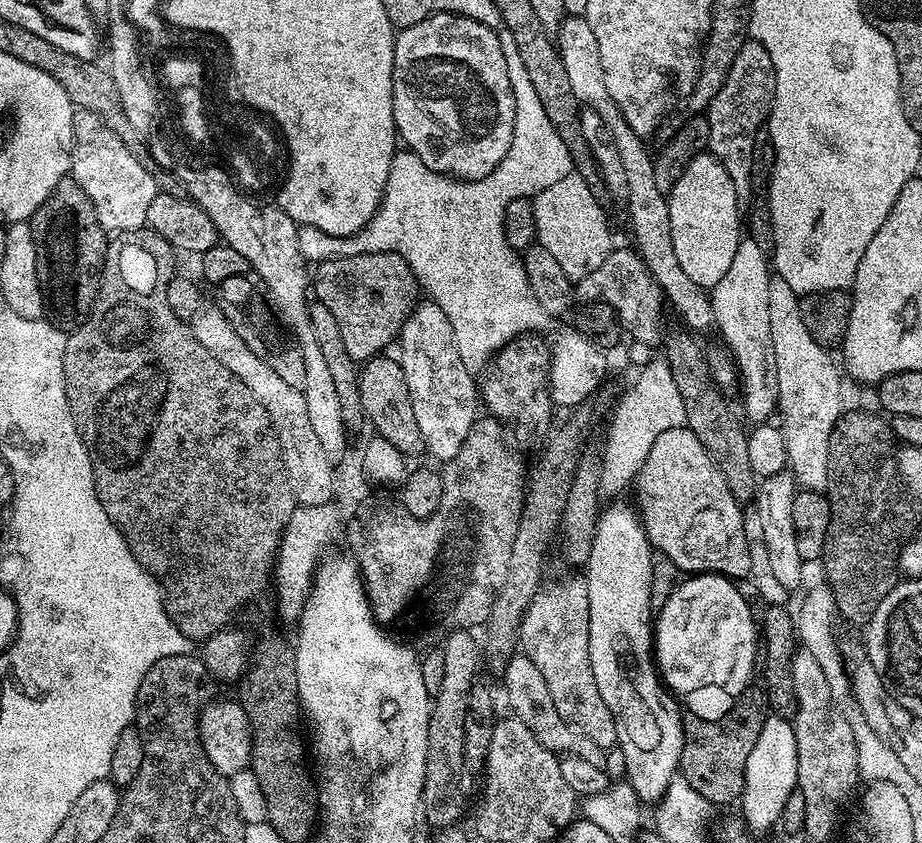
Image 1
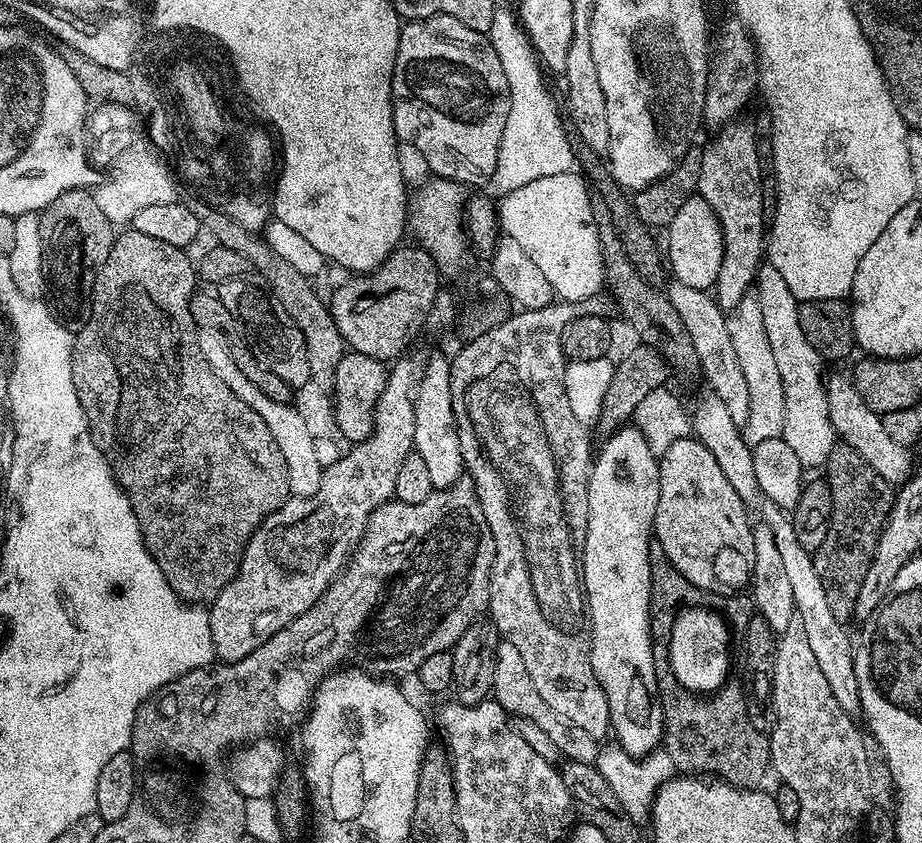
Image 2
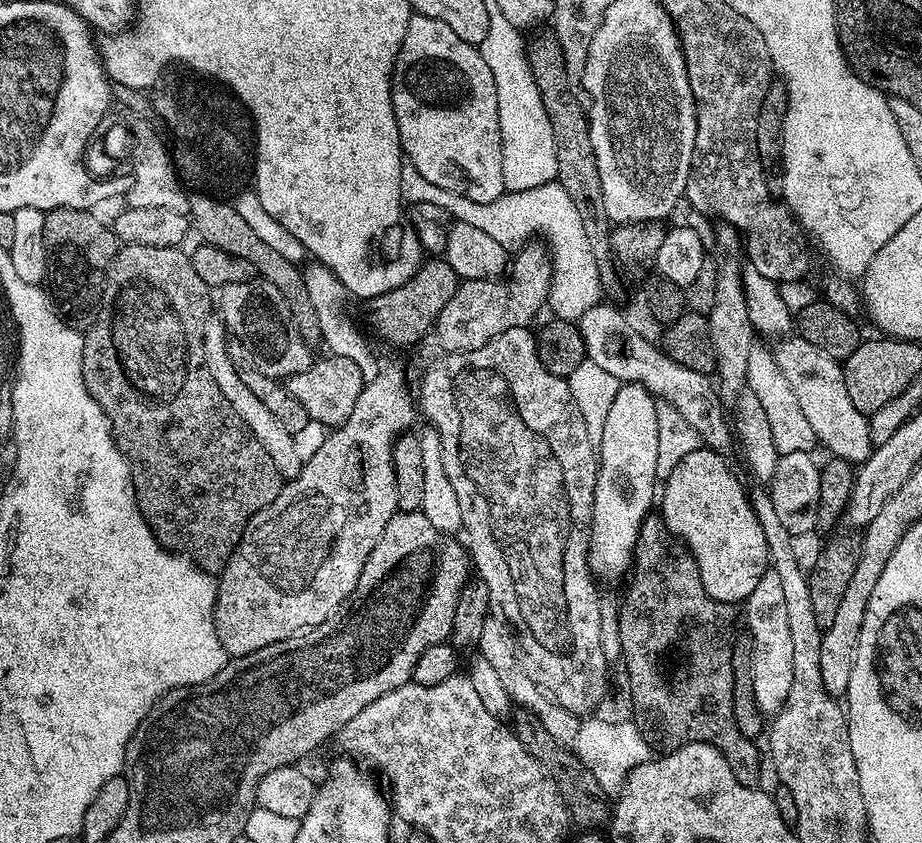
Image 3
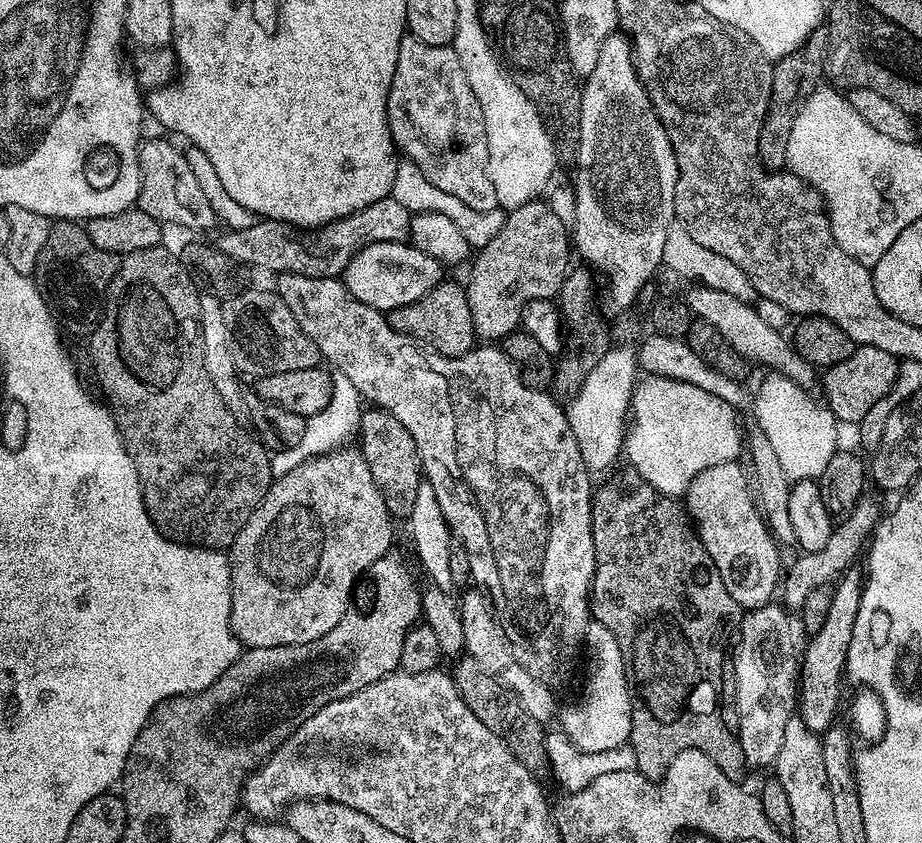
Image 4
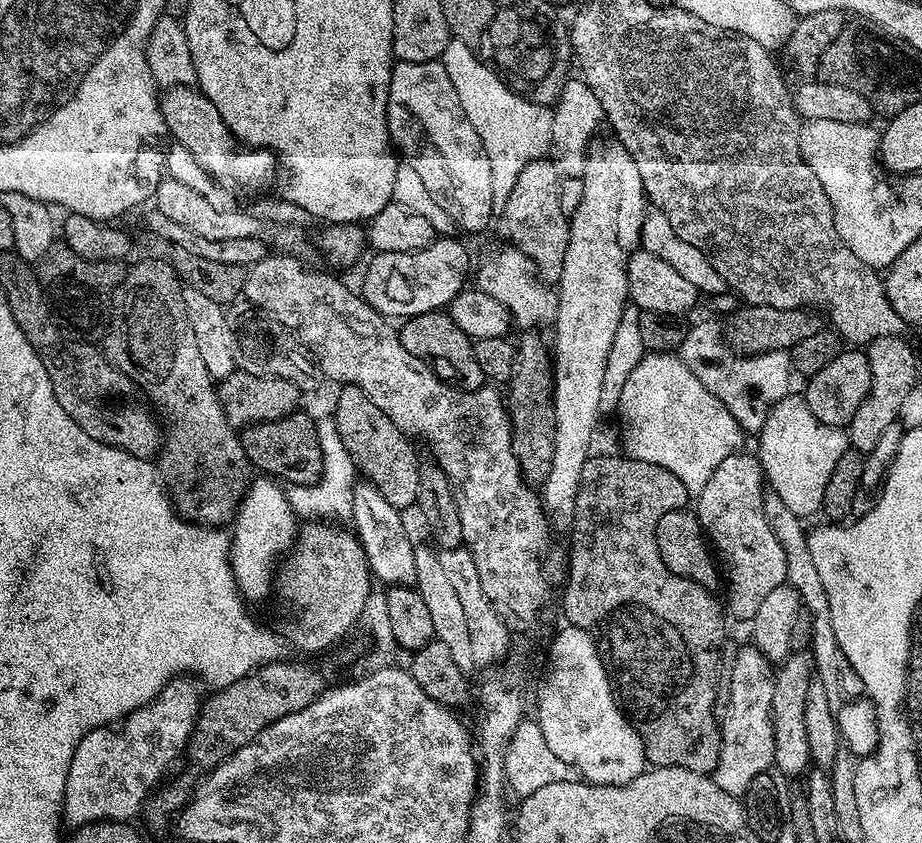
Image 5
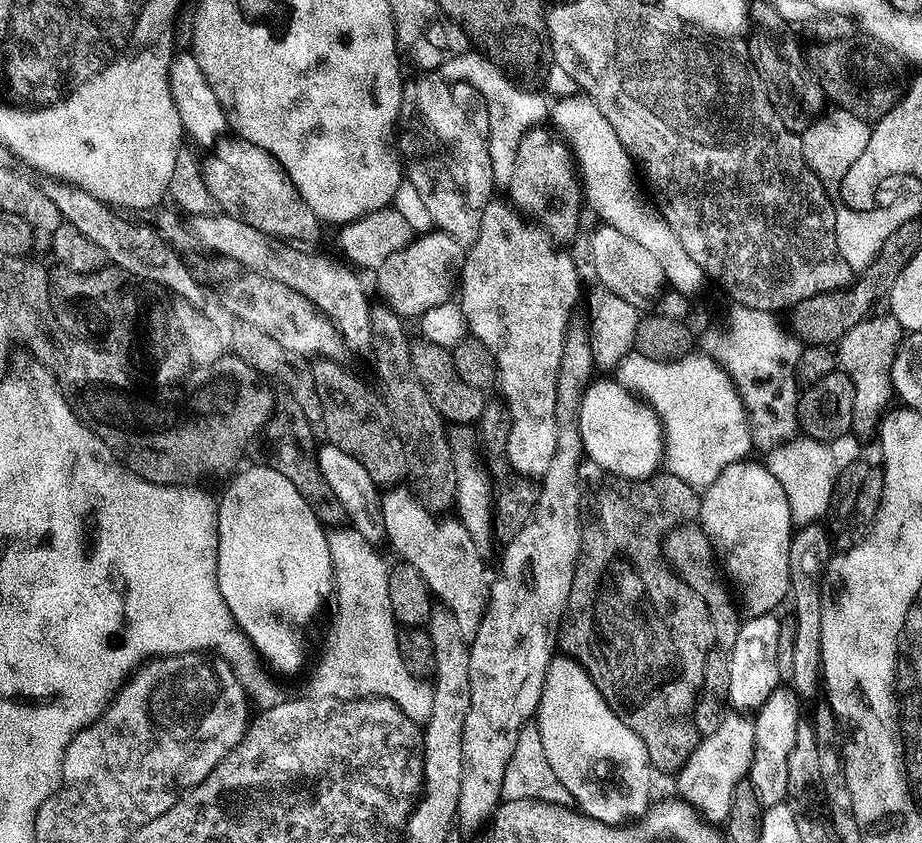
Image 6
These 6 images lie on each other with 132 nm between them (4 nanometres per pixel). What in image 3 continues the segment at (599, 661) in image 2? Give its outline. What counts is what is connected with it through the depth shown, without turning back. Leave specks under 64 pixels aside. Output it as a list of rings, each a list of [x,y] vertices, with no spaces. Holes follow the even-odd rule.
[[[621,383],[607,411],[602,438],[598,442],[598,467],[592,507],[592,531],[588,538],[588,565],[597,581],[625,579],[632,567],[632,550],[644,519],[658,500],[658,400],[641,384]]]

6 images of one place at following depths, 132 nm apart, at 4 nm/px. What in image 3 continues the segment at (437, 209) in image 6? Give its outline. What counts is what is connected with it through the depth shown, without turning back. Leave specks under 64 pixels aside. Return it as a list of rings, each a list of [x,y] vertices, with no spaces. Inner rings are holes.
[[[413,14],[410,22],[406,26],[406,38],[402,42],[402,46],[398,50],[398,58],[396,65],[392,71],[392,105],[394,106],[394,118],[398,122],[398,134],[400,135],[400,146],[403,155],[406,157],[407,163],[414,166],[414,170],[418,170],[418,174],[422,174],[422,178],[426,178],[426,182],[434,182],[434,186],[442,186],[444,192],[450,192],[454,196],[465,196],[470,198],[470,202],[475,204],[485,204],[486,202],[494,202],[494,198],[498,198],[505,192],[502,174],[502,134],[499,130],[499,114],[498,114],[498,90],[494,86],[494,76],[490,74],[490,66],[486,66],[486,58],[482,58],[479,47],[470,42],[466,42],[462,38],[458,38],[458,34],[454,34],[454,30],[450,30],[450,26],[446,26],[446,22],[438,22],[438,18],[426,18],[419,14]]]

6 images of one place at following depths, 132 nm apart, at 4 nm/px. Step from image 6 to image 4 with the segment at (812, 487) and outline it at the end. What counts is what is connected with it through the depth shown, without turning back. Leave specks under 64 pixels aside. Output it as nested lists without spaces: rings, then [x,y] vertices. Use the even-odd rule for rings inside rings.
[[[768,374],[756,388],[750,400],[752,412],[756,415],[755,427],[766,434],[770,447],[782,470],[786,470],[789,481],[816,480],[826,470],[830,458],[838,451],[836,428],[838,421],[831,410],[819,399],[811,396],[809,389],[796,384],[790,377]]]

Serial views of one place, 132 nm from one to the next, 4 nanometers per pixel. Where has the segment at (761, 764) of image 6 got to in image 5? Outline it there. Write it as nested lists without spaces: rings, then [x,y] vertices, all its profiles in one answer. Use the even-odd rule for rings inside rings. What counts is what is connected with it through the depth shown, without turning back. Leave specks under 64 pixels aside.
[[[811,651],[793,652],[779,665],[774,686],[772,703],[772,725],[774,726],[775,771],[781,776],[803,777],[809,771],[810,742],[806,742],[806,690],[814,678],[814,665]]]

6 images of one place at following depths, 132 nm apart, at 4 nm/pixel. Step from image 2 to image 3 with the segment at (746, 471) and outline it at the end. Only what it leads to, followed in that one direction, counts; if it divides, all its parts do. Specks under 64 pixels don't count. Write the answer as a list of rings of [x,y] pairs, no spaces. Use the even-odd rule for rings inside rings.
[[[607,302],[586,310],[576,325],[583,338],[584,353],[588,360],[619,382],[641,384],[656,399],[673,405],[678,414],[693,426],[705,447],[724,454],[731,444],[733,446],[734,434],[724,414],[726,408],[711,377],[674,362],[659,345],[654,346],[642,333],[632,328],[623,314]]]

